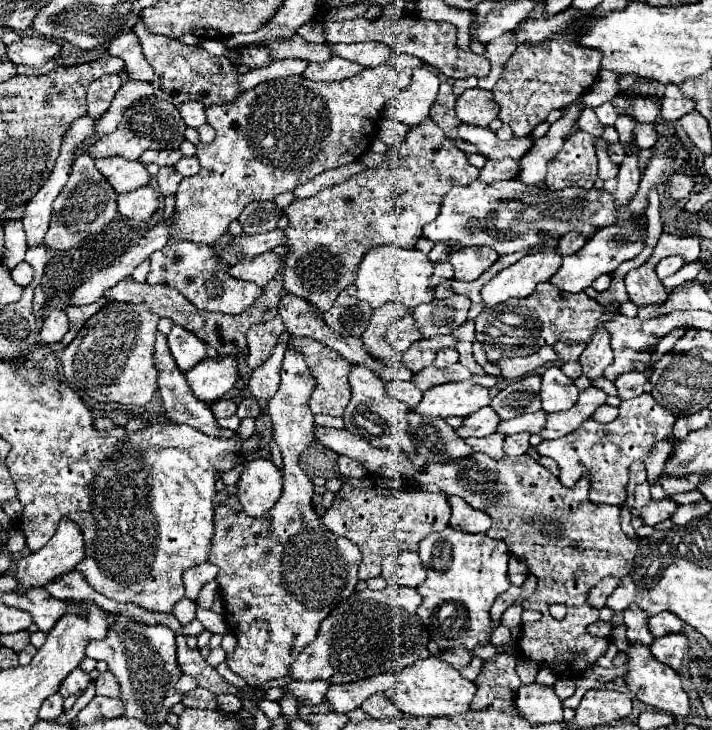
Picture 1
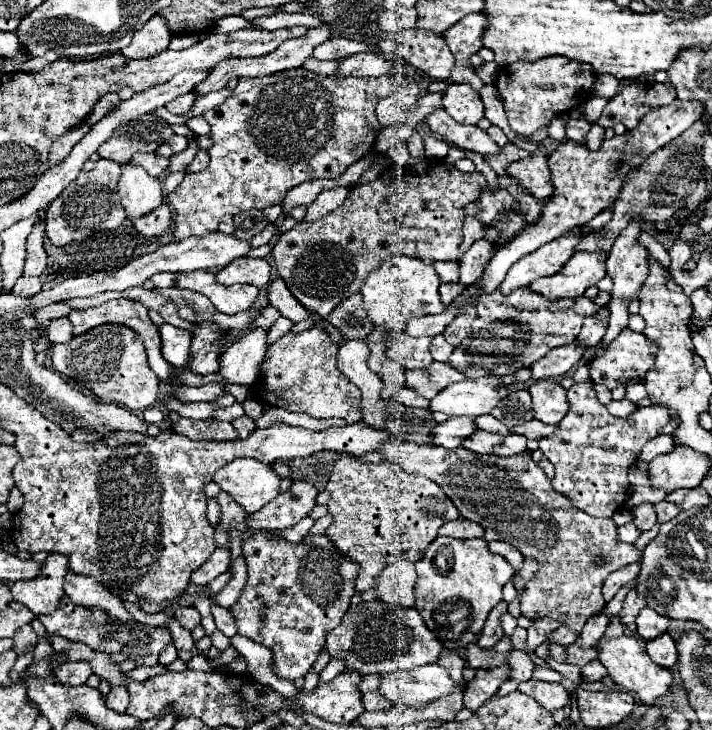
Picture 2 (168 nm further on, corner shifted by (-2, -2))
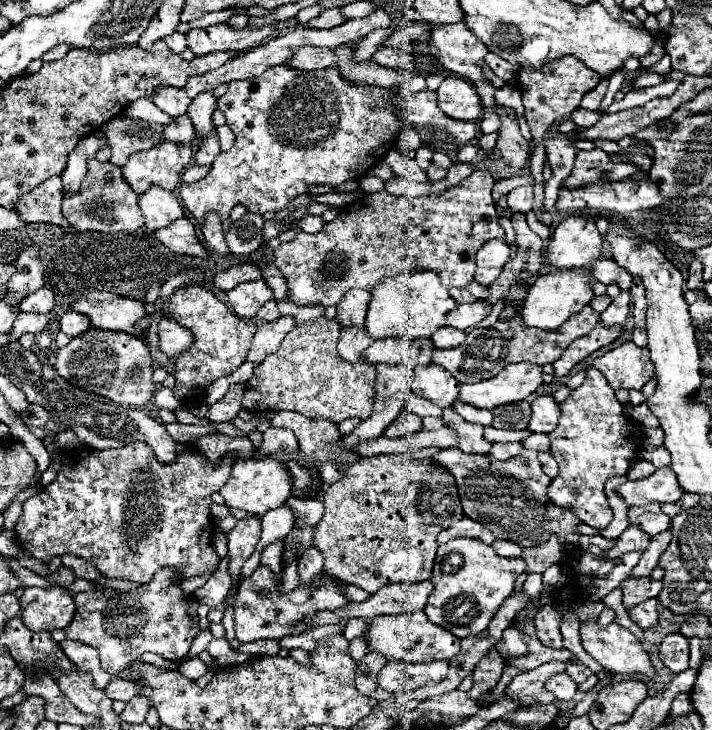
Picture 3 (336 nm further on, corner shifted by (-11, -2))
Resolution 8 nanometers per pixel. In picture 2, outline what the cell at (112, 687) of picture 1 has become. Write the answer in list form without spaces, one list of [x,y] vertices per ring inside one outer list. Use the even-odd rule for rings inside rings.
[[[116,686],[112,688],[108,700],[106,700],[106,706],[114,712],[122,712],[126,714],[126,708],[128,708],[128,690],[124,686]]]

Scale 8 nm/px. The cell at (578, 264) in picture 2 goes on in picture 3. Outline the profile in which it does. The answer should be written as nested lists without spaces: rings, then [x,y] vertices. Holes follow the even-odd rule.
[[[575,270],[575,272],[547,272],[547,274],[539,274],[533,284],[529,286],[529,294],[523,302],[523,322],[527,326],[535,326],[535,328],[543,328],[543,330],[555,330],[559,328],[569,316],[573,316],[575,312],[579,312],[583,306],[587,306],[593,298],[593,284],[597,280],[593,278],[593,274],[589,270]]]

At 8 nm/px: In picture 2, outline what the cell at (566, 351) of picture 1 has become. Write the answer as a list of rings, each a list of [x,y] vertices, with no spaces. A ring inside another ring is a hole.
[[[602,306],[594,316],[586,318],[578,340],[584,346],[588,346],[588,348],[596,346],[602,340],[602,336],[606,334],[606,320],[608,320],[608,316],[610,316],[610,312],[606,312],[606,306]]]

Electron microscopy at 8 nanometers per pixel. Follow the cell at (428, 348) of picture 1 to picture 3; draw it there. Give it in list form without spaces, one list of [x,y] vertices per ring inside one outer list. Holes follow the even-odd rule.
[[[383,338],[375,340],[363,356],[367,356],[369,364],[385,362],[385,364],[431,364],[433,356],[433,340],[431,338]]]

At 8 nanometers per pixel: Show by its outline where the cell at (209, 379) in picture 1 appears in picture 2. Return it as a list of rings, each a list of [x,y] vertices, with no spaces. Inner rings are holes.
[[[254,328],[248,330],[240,340],[236,340],[224,354],[222,354],[222,368],[220,374],[228,382],[250,386],[258,378],[256,366],[262,362],[266,354],[266,336],[268,330]]]

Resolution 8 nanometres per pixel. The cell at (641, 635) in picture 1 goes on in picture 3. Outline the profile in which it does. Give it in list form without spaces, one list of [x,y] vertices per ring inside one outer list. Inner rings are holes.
[[[639,578],[639,580],[627,580],[621,590],[623,590],[623,606],[625,610],[631,610],[639,602],[657,596],[661,592],[663,582],[661,580],[651,580],[651,578]]]

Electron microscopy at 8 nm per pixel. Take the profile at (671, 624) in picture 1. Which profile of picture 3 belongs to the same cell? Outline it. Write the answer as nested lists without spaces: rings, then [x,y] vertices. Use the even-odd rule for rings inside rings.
[[[649,598],[641,604],[637,604],[631,612],[629,612],[631,620],[635,620],[643,630],[645,628],[655,628],[659,624],[659,612],[657,612],[657,600]]]

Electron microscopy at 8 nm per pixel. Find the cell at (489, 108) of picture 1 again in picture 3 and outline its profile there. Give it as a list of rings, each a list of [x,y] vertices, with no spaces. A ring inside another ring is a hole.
[[[447,76],[437,90],[441,110],[455,120],[477,120],[481,116],[481,98],[471,82]]]

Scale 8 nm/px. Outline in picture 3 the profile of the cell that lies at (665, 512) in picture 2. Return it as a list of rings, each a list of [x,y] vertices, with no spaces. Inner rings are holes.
[[[659,502],[631,508],[629,518],[631,518],[631,524],[641,524],[641,528],[645,532],[649,532],[651,536],[657,536],[657,534],[665,532],[667,528],[671,528],[671,518],[665,516]]]

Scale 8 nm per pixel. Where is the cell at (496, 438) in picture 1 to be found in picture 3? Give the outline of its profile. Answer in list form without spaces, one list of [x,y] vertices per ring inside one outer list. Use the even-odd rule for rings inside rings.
[[[453,406],[443,410],[443,420],[445,420],[445,424],[451,424],[455,428],[455,432],[459,432],[459,444],[457,444],[459,450],[473,452],[473,454],[487,454],[491,450],[493,444],[483,436],[483,426],[463,420],[455,412]]]

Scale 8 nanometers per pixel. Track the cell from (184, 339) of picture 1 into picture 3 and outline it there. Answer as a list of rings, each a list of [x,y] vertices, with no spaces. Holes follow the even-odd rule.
[[[163,318],[159,322],[159,348],[161,352],[165,352],[167,356],[181,356],[183,352],[187,352],[187,348],[193,346],[193,334],[183,328],[181,324],[177,324],[175,320]]]

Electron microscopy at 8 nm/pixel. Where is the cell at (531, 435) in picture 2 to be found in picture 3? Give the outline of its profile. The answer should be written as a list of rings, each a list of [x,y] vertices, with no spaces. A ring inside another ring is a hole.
[[[487,426],[485,436],[491,442],[521,442],[521,440],[529,438],[531,432],[527,428],[525,430],[497,430],[493,426]]]

